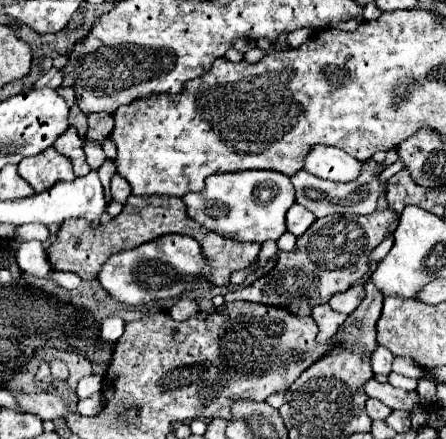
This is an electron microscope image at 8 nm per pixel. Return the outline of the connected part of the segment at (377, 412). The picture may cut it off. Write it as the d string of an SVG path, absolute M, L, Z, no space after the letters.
M368 398L366 400L366 412L368 412L368 416L372 418L372 420L376 420L376 418L386 418L392 410L386 406L386 404L382 404L380 400L374 400L374 398Z

